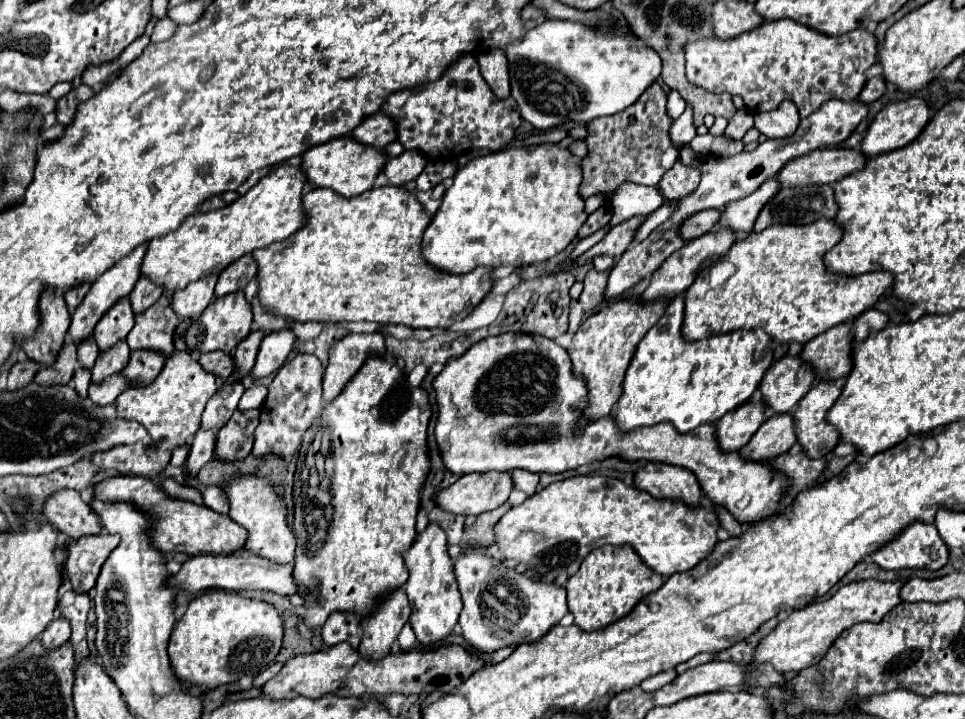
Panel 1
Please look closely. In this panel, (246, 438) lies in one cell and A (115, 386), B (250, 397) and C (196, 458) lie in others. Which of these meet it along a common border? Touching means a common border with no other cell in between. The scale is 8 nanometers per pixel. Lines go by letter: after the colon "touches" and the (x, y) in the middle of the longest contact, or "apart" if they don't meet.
A: apart
B: touches (248, 409)
C: touches (215, 444)

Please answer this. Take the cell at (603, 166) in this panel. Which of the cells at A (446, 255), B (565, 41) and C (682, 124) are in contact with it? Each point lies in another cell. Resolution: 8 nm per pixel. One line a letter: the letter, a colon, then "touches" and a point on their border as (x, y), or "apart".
A: touches (581, 181)
B: touches (625, 108)
C: touches (669, 136)

